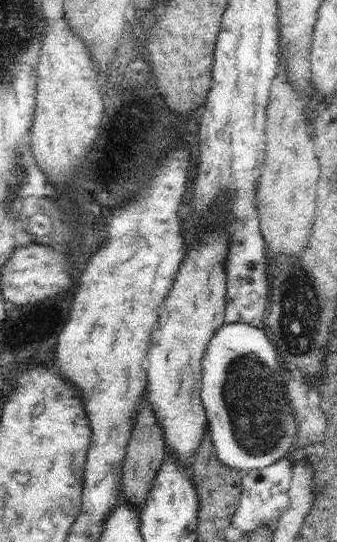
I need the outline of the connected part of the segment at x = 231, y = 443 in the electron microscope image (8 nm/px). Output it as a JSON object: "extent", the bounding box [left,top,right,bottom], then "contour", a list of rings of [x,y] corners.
{"extent":[201,322,298,470],"contour":[[[224,322],[203,354],[201,400],[217,458],[231,470],[274,464],[297,443],[298,431],[286,398],[278,350],[263,327]]]}

